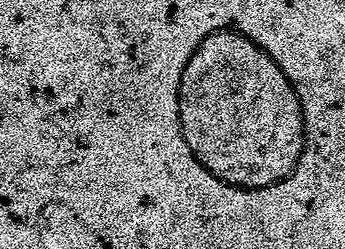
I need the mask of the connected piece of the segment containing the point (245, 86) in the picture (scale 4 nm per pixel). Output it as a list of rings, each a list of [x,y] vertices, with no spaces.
[[[216,31],[211,37],[207,37],[201,42],[201,47],[191,57],[181,82],[181,128],[183,129],[183,137],[187,137],[187,145],[191,145],[191,153],[195,153],[197,160],[212,175],[219,177],[224,183],[229,183],[232,187],[252,189],[271,187],[275,183],[282,183],[297,168],[297,162],[301,160],[301,154],[305,148],[305,118],[296,89],[283,73],[283,69],[279,69],[279,65],[275,65],[275,61],[269,54],[259,45],[252,43],[245,35],[237,34],[236,31]]]

